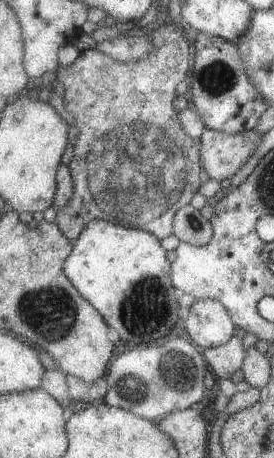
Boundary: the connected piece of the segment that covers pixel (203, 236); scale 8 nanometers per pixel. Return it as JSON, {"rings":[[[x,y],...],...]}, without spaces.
{"rings":[[[187,204],[174,217],[174,233],[194,246],[207,245],[214,236],[214,225],[197,207]]]}

